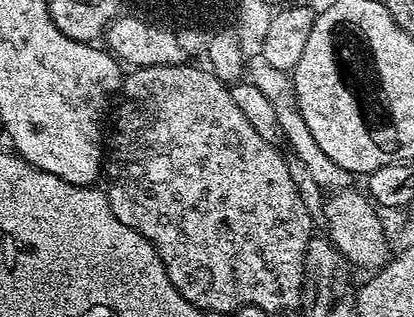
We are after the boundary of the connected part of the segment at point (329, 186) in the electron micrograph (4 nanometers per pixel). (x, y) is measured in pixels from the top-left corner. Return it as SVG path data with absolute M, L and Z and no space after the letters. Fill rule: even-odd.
M259 51L253 52L245 58L243 82L254 85L256 89L261 90L274 107L275 117L278 118L281 136L287 139L291 148L291 154L298 157L305 163L306 169L309 170L310 177L318 183L320 188L326 191L347 190L353 183L354 177L351 172L342 169L337 162L331 161L326 153L319 148L318 143L310 134L310 129L306 126L306 121L302 120L300 110L297 108L295 87L292 83L289 72L275 69L274 65L267 64L266 57L262 57Z

